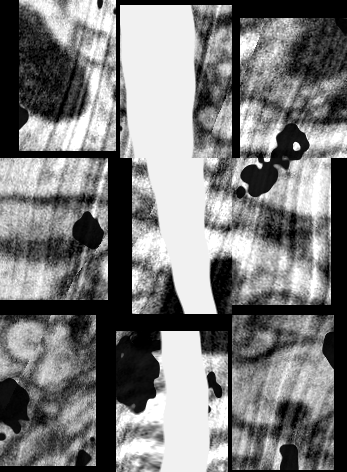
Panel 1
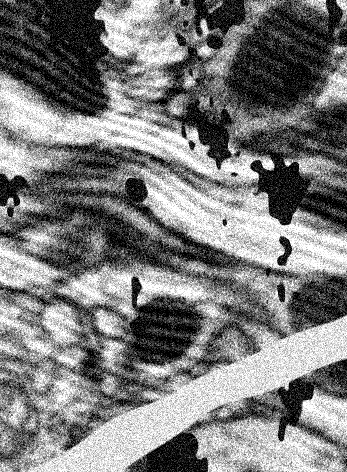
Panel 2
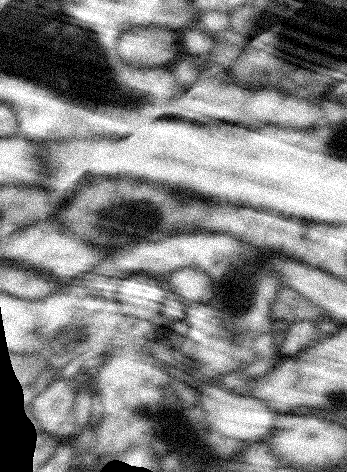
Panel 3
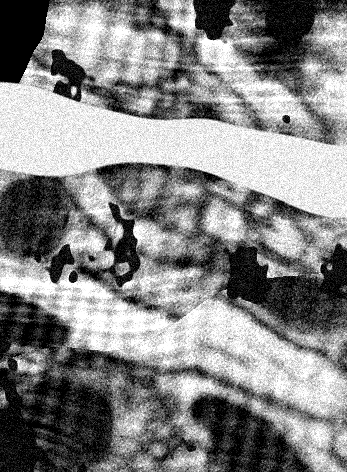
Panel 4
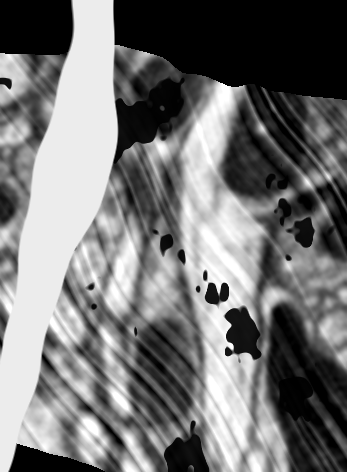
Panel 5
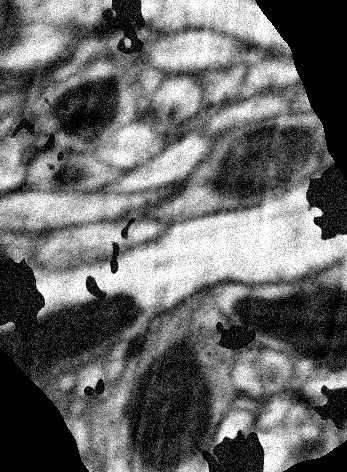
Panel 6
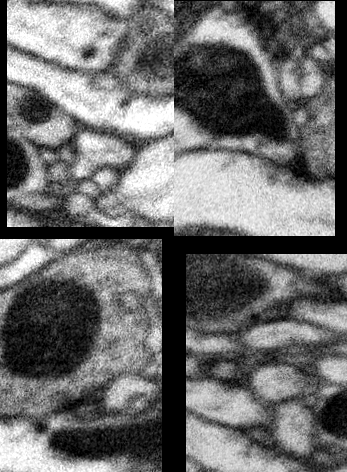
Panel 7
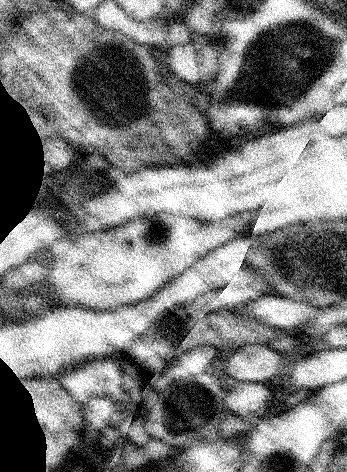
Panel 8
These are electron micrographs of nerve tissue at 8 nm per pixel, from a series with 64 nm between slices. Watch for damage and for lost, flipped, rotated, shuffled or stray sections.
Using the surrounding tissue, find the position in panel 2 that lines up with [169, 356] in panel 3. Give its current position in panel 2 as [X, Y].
[95, 385]

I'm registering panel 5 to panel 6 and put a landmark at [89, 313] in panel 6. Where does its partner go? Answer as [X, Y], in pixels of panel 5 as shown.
[243, 157]

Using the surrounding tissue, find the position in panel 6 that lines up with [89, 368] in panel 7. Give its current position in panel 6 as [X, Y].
[125, 393]

